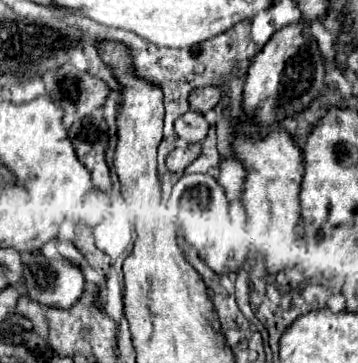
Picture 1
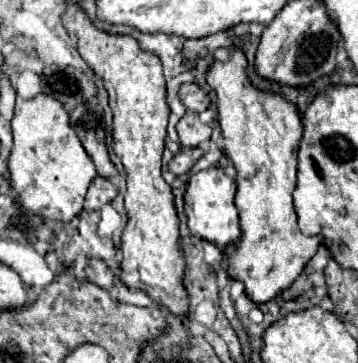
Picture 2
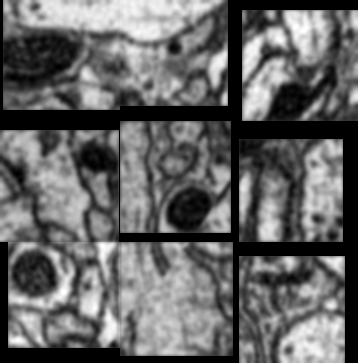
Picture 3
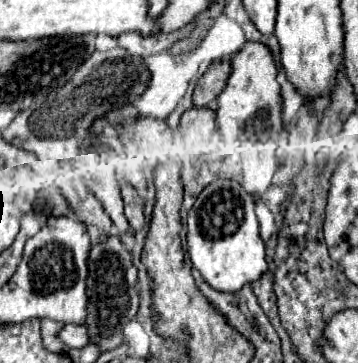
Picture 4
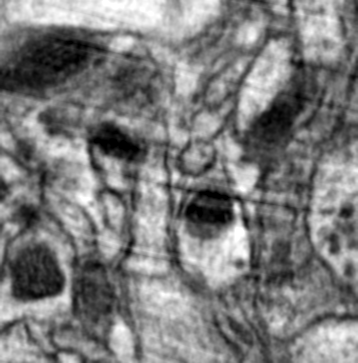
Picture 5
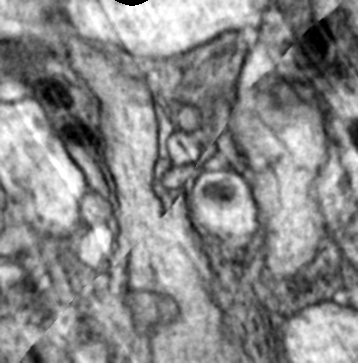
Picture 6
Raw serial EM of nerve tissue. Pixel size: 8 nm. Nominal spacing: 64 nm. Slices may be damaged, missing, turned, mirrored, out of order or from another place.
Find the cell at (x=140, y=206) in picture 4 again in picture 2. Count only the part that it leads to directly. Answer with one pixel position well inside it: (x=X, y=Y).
(x=102, y=192)

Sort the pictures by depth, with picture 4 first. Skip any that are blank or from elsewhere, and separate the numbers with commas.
4, 5, 3, 1, 6, 2

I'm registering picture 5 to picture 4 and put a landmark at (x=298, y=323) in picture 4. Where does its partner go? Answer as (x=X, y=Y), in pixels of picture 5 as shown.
(x=283, y=330)

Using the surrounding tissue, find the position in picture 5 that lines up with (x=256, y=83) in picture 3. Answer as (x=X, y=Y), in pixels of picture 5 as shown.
(x=262, y=61)

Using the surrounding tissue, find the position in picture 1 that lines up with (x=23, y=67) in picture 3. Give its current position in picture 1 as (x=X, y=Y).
(x=22, y=58)

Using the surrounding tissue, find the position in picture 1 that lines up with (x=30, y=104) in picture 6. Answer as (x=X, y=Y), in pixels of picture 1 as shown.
(x=39, y=105)

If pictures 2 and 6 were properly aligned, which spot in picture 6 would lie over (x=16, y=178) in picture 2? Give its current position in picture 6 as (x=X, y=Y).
(x=4, y=186)

